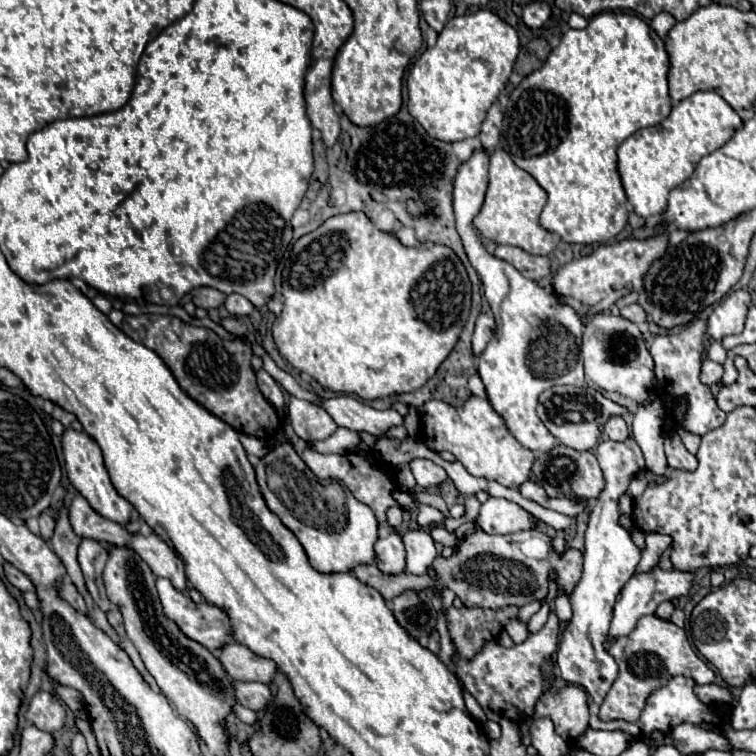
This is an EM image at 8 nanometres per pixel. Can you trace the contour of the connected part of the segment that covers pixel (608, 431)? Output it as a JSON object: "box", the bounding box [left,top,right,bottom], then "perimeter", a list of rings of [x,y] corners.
{"box":[603,417,629,441],"perimeter":[[[611,417],[605,427],[603,427],[605,435],[613,441],[625,441],[629,437],[629,429],[627,429],[627,423],[623,417]]]}

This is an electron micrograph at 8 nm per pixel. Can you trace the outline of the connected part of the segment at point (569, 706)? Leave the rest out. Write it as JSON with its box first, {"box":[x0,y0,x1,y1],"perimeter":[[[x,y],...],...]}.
{"box":[533,685,589,741],"perimeter":[[[565,685],[559,691],[545,691],[533,709],[533,719],[547,717],[555,725],[555,733],[565,741],[577,739],[589,725],[587,693],[577,685]]]}

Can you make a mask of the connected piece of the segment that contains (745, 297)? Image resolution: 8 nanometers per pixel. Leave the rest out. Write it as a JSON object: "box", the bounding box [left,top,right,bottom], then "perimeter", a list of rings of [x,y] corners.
{"box":[707,289,751,341],"perimeter":[[[745,289],[731,291],[709,315],[707,333],[715,341],[721,341],[727,335],[741,333],[749,303],[751,303],[751,295]]]}

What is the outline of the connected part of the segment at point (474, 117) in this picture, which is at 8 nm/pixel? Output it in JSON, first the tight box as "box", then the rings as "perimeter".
{"box":[409,9,517,141],"perimeter":[[[479,9],[471,15],[453,17],[439,33],[437,43],[425,49],[409,69],[409,113],[431,137],[441,141],[477,137],[489,107],[505,89],[517,53],[517,31],[493,11]]]}

